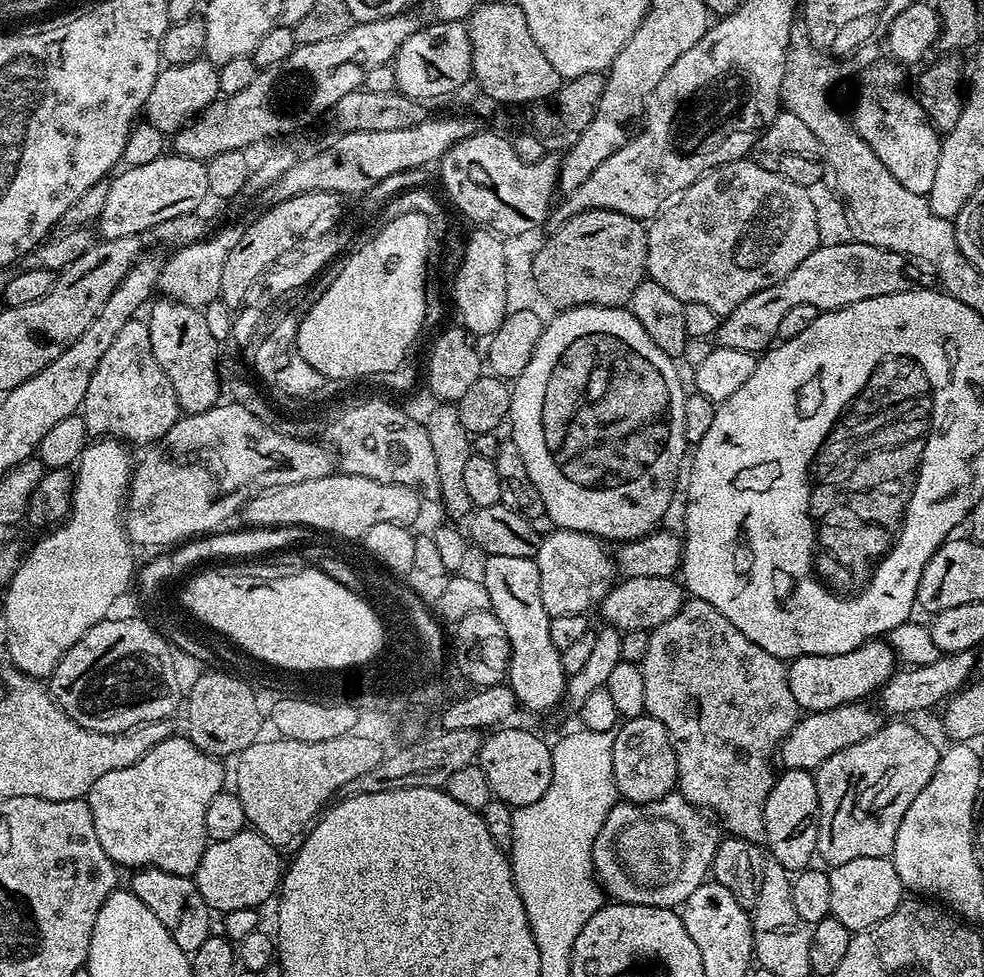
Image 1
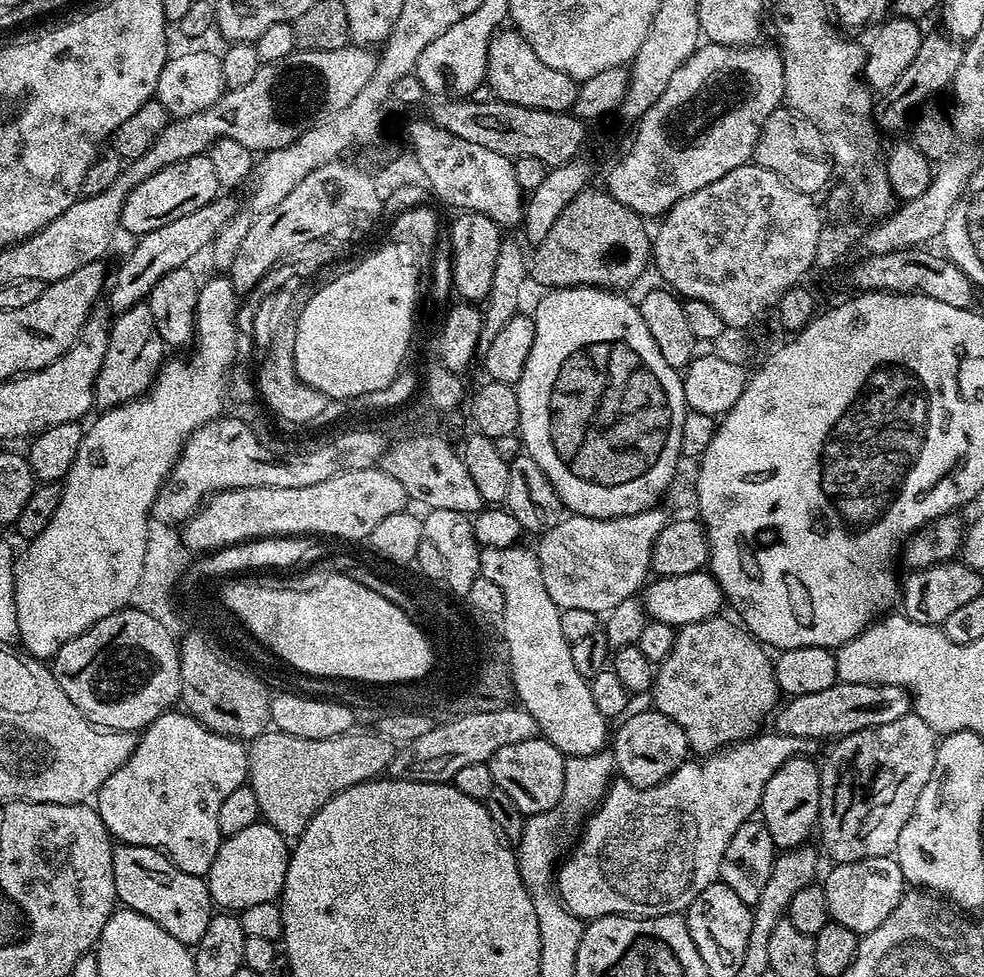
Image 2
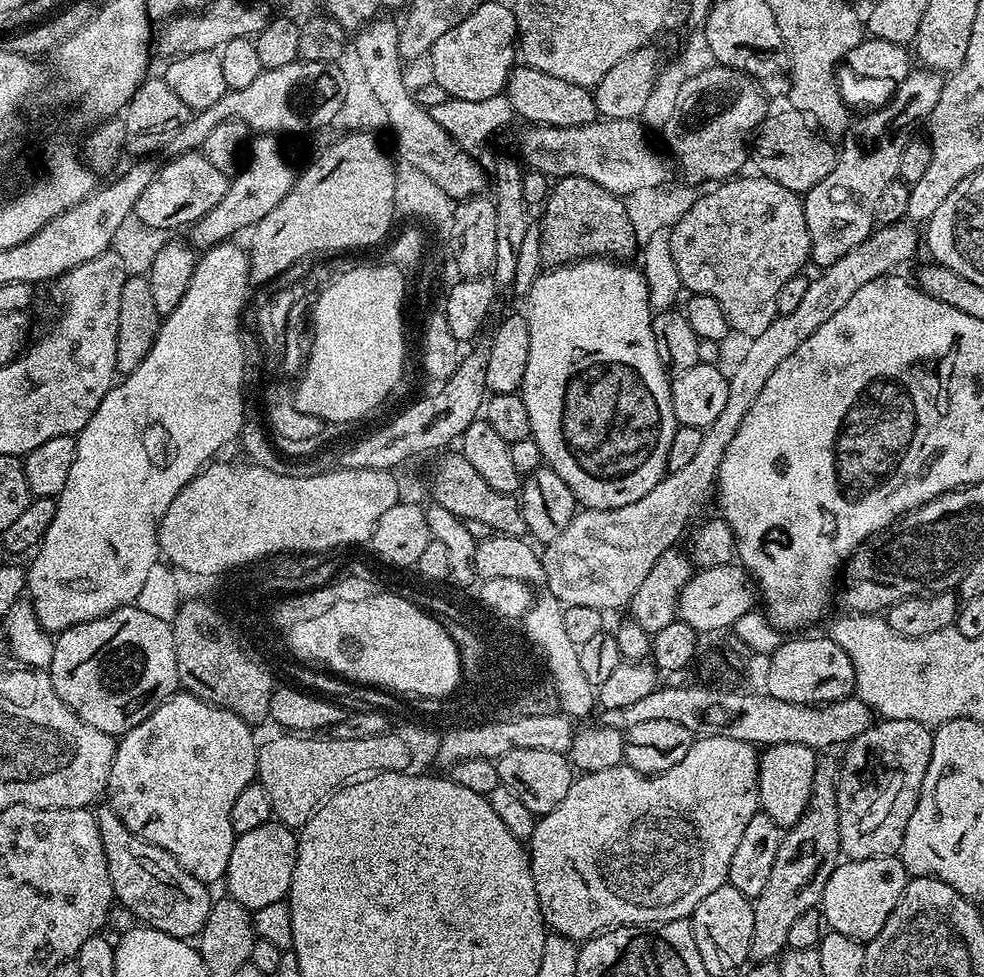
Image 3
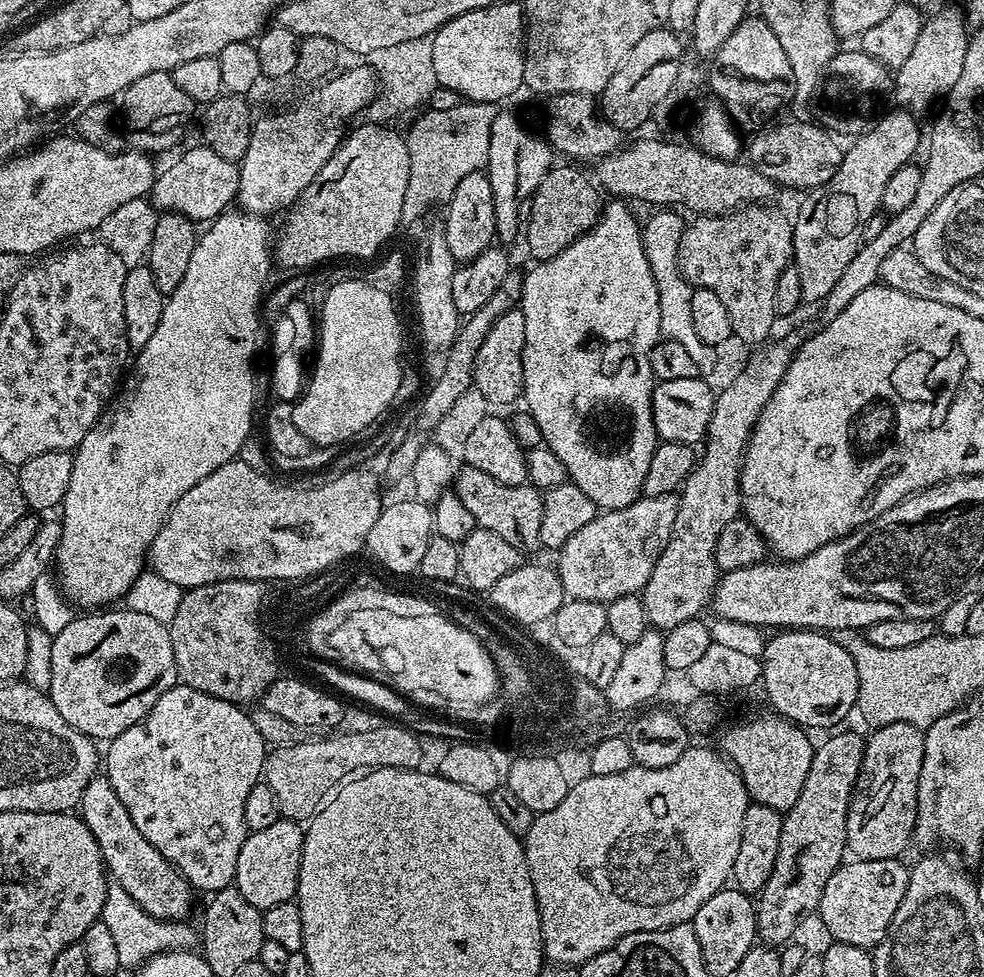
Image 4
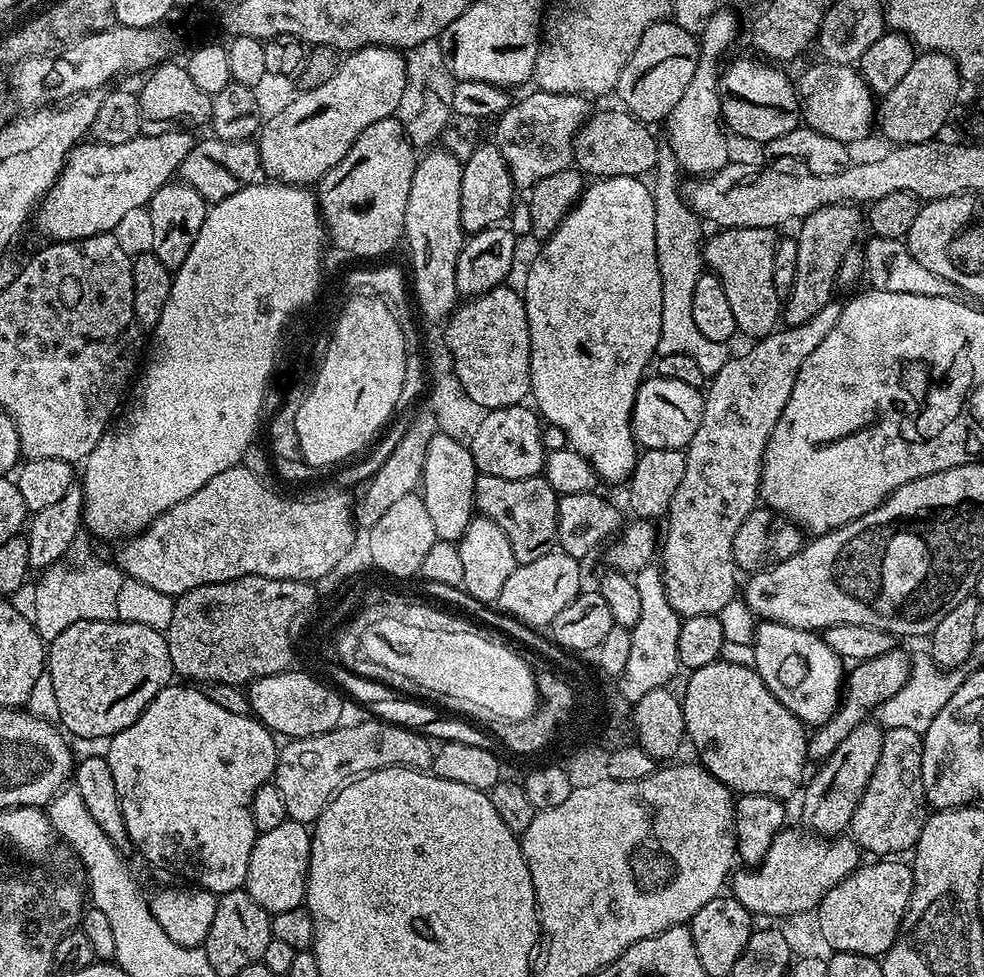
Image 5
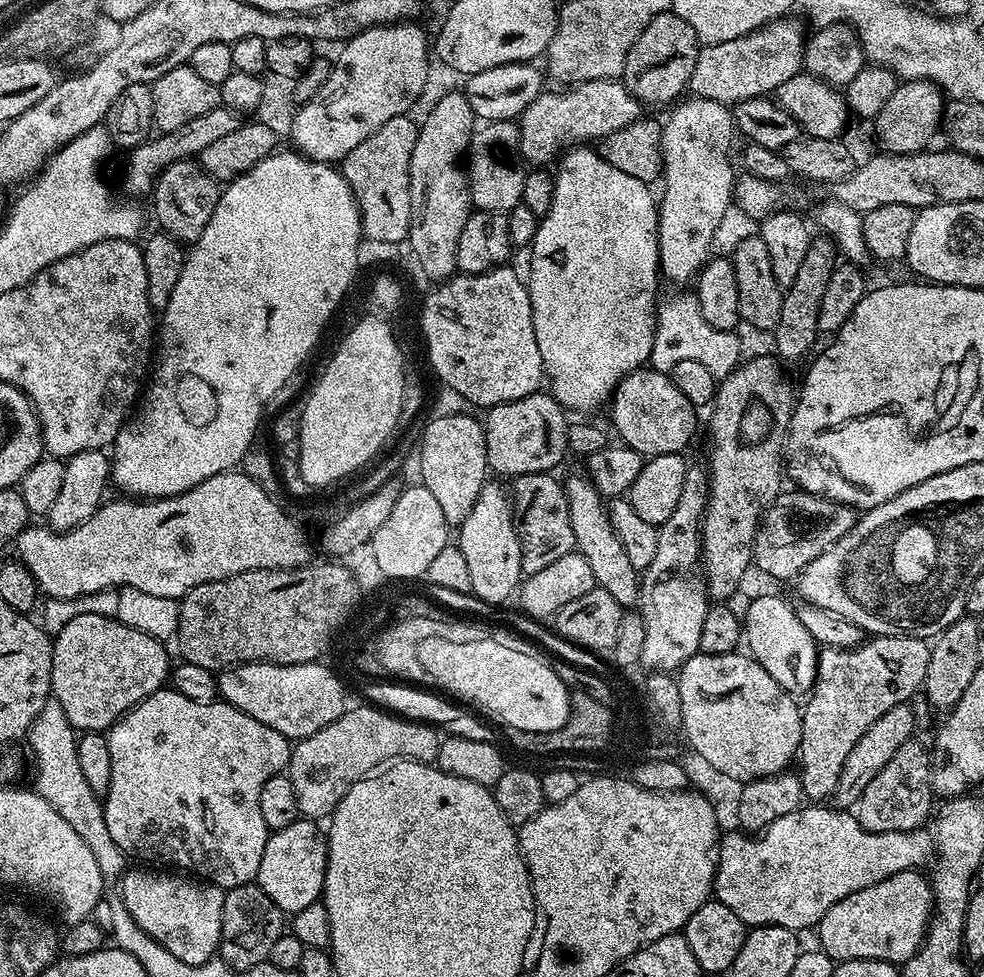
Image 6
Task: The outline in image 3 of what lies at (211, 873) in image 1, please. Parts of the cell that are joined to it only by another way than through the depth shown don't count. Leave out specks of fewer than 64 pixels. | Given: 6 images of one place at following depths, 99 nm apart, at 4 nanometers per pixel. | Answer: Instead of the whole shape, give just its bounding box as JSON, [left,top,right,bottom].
[223,822,297,910]

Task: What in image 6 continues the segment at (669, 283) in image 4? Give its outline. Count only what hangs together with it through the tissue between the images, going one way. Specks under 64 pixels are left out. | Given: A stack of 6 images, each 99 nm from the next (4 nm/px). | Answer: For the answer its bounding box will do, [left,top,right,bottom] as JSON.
[651,295,740,378]

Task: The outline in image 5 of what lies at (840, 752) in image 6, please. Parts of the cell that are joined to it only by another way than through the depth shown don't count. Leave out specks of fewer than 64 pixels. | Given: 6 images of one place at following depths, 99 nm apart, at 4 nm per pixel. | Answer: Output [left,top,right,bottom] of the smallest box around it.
[808,647,913,762]

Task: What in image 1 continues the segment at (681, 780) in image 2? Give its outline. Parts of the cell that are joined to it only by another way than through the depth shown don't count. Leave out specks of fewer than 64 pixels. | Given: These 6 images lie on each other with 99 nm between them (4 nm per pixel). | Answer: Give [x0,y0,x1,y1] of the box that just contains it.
[592,702,885,909]

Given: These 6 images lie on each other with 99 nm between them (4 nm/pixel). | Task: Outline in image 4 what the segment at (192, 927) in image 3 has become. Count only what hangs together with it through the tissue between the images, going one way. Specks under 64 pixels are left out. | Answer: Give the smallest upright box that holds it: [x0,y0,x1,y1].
[78,774,194,922]

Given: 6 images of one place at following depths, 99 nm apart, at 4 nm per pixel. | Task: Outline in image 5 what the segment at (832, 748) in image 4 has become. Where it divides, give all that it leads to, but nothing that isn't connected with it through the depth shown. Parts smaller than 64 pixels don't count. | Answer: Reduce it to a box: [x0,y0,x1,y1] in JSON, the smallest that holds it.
[802,722,885,838]

